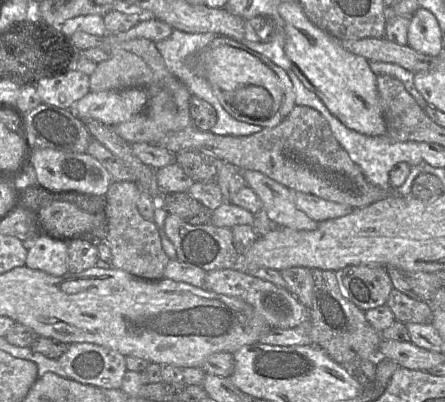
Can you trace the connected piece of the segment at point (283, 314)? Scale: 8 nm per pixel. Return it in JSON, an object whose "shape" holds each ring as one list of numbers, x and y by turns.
{"shape":[[236,269,208,271,205,286,206,289,216,293,241,298,250,304,272,328,290,329,310,321,310,309,301,304,286,288]]}

